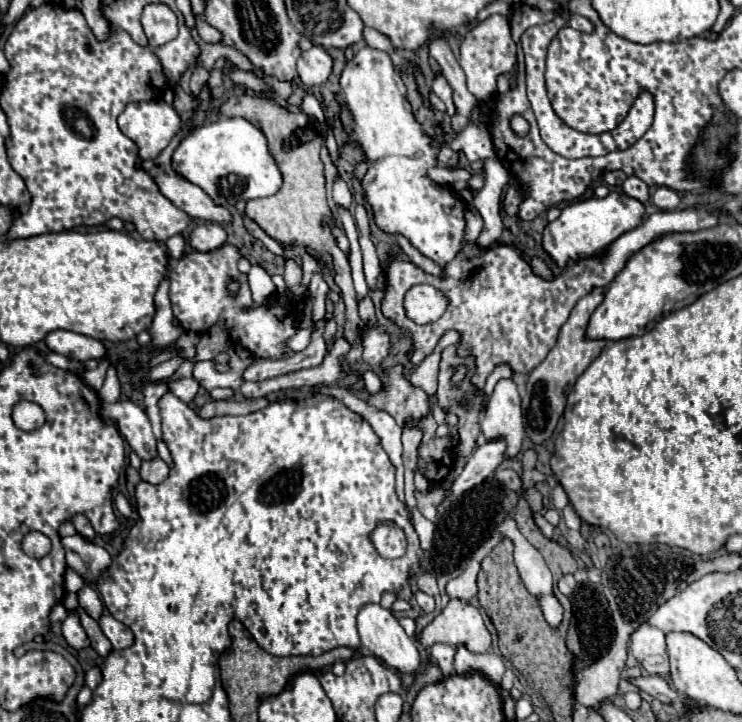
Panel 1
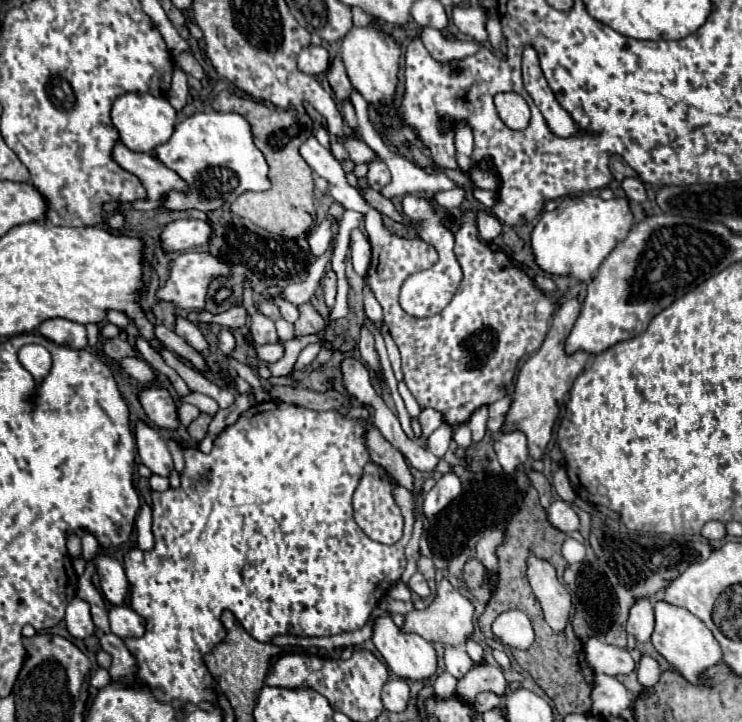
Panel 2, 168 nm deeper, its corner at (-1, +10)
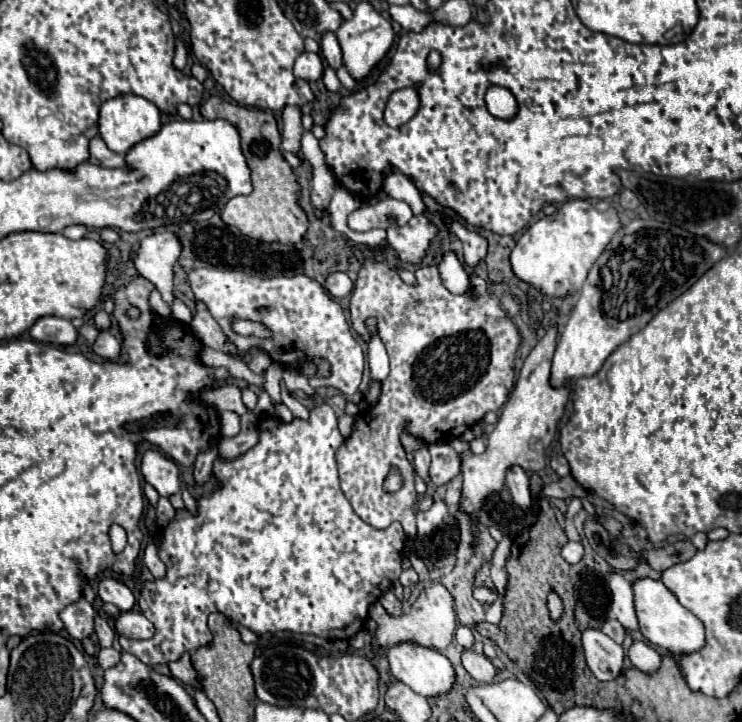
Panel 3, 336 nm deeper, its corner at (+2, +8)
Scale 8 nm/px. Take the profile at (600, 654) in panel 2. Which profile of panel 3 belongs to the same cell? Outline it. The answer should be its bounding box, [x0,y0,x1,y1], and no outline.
[582,628,622,680]

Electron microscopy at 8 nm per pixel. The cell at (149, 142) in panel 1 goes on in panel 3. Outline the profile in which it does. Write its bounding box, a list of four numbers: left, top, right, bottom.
[98,96,160,154]

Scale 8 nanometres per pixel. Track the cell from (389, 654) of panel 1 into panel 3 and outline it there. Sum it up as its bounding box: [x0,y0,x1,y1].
[386,644,456,698]

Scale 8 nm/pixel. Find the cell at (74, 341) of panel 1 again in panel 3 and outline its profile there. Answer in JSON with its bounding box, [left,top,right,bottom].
[30,316,78,344]

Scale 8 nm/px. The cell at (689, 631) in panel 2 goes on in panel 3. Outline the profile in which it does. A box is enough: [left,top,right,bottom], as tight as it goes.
[632,578,704,654]

